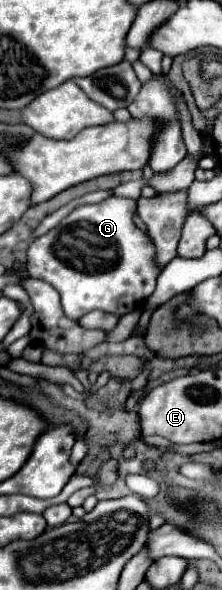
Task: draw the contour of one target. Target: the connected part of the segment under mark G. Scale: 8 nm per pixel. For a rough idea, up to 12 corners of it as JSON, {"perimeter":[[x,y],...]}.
{"perimeter":[[135,199],[79,205],[29,247],[67,317],[153,293]]}

